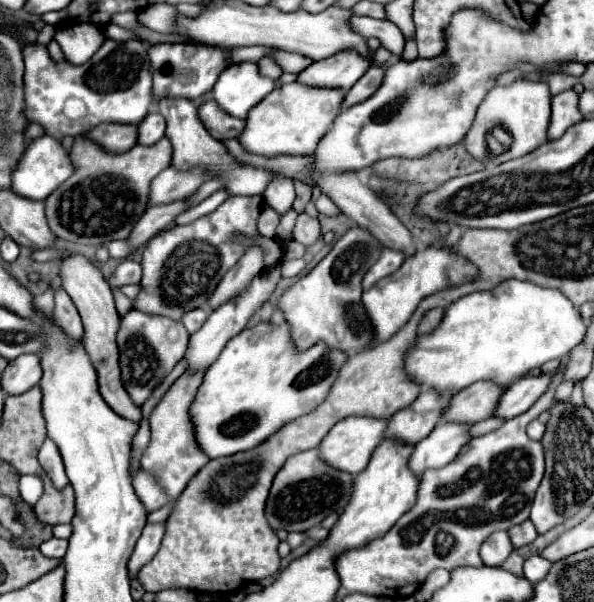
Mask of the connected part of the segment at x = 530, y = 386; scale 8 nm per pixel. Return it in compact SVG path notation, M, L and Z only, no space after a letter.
M545 373L541 377L527 375L525 379L517 379L501 395L499 405L497 405L495 413L493 413L493 417L499 417L499 419L509 421L509 419L525 413L539 399L539 395L545 393L545 389L549 387L551 375L553 373Z

